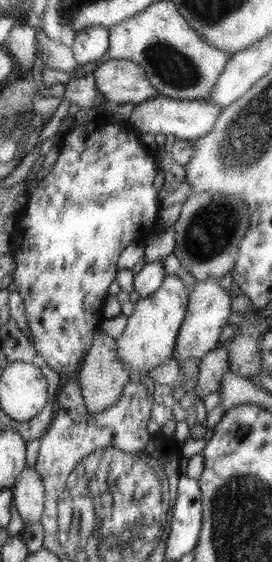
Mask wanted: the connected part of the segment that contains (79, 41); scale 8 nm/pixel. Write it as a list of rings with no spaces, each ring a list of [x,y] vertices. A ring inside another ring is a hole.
[[[96,25],[80,31],[71,47],[77,65],[96,63],[108,48],[109,28],[104,25]]]

